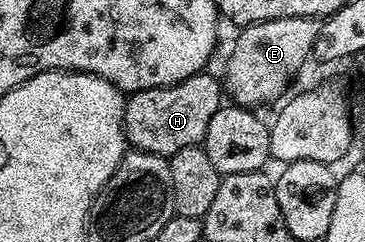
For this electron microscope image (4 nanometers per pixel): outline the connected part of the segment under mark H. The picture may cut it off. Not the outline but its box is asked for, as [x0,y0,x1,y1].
[124,71,222,158]

